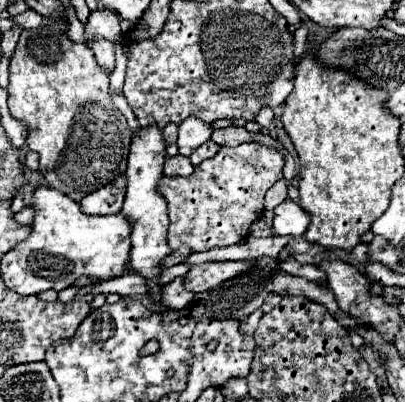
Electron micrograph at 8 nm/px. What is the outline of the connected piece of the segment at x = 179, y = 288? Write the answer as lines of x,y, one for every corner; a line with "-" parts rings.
177,278
173,280
171,284
163,286
163,292
161,292
161,304
173,308
173,310
183,310
189,306
189,302
193,300
193,292
189,292
185,288
185,282
183,278

